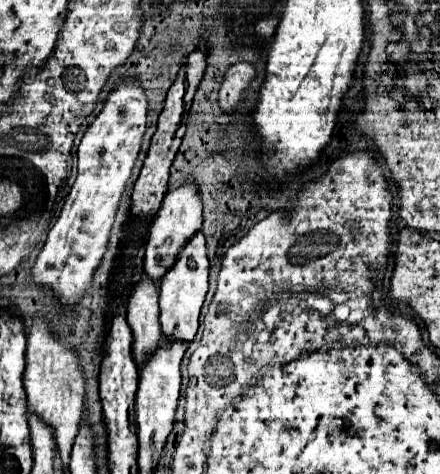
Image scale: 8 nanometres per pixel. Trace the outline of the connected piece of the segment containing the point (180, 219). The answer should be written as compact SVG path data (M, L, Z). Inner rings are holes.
M188 181L164 197L164 203L162 203L158 215L156 215L152 227L148 229L144 273L148 275L150 281L154 281L156 285L162 281L166 271L176 263L184 245L200 231L200 227L202 227L202 203L198 197L198 187L192 181Z

